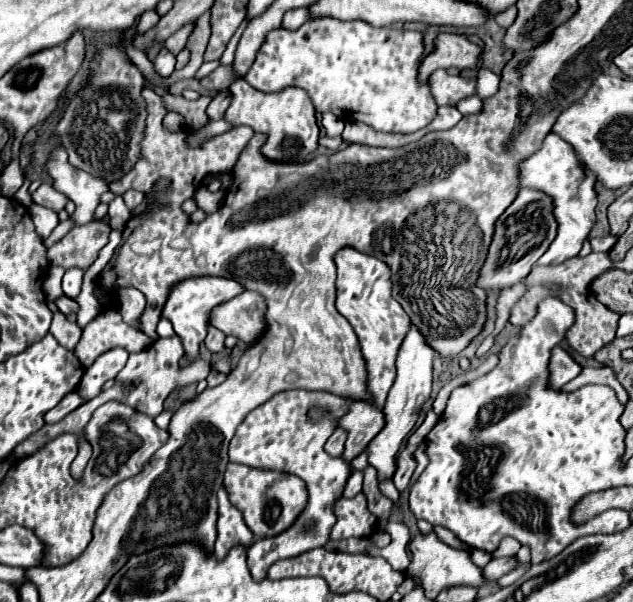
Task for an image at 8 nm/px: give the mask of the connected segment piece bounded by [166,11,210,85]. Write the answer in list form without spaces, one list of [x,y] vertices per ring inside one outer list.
[[[210,11],[200,15],[196,19],[196,23],[194,23],[194,31],[192,31],[192,35],[188,39],[188,45],[186,45],[190,49],[190,53],[192,53],[190,55],[190,63],[182,71],[178,71],[172,77],[168,77],[166,85],[172,85],[178,79],[190,79],[190,77],[196,75],[200,65],[204,63],[204,51],[206,51],[208,39],[210,39]]]

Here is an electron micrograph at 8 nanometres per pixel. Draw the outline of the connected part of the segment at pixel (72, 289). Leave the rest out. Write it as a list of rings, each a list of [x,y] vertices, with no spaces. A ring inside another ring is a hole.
[[[80,267],[66,269],[66,275],[62,279],[64,295],[68,295],[70,299],[76,299],[78,293],[80,293],[80,287],[82,287],[82,277],[84,277],[84,271]]]

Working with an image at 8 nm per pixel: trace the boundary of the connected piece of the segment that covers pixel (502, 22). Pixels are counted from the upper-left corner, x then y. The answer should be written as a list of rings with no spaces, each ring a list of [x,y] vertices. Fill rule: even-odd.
[[[510,7],[510,9],[506,9],[506,11],[496,15],[496,23],[500,27],[504,27],[504,29],[508,29],[514,23],[514,19],[516,19],[516,7]]]

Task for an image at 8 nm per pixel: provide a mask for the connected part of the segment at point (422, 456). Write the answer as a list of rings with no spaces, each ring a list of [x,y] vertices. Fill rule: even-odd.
[[[420,443],[420,447],[418,447],[418,449],[416,449],[416,453],[414,453],[414,459],[416,459],[416,471],[414,471],[414,475],[412,475],[410,485],[414,485],[414,483],[416,483],[418,475],[424,471],[424,467],[426,467],[426,463],[428,463],[428,455],[426,455],[426,443]]]

